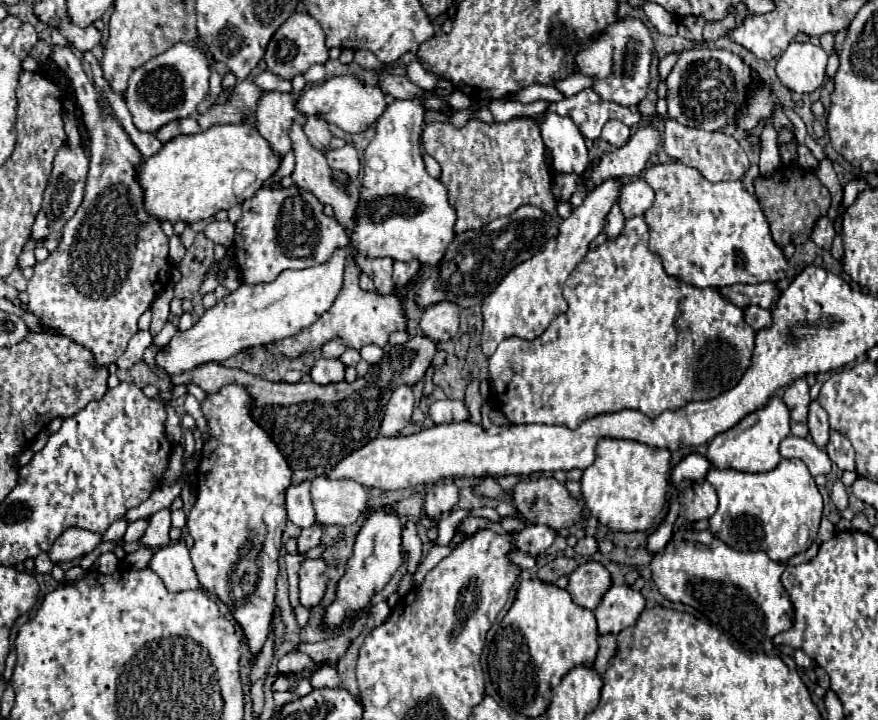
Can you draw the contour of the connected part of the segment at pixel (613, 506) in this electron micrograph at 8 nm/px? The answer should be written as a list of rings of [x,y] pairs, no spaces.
[[[602,438],[596,448],[596,460],[582,474],[582,500],[590,514],[600,524],[620,530],[638,532],[648,530],[652,520],[660,514],[670,476],[670,450],[652,448],[634,440]]]

